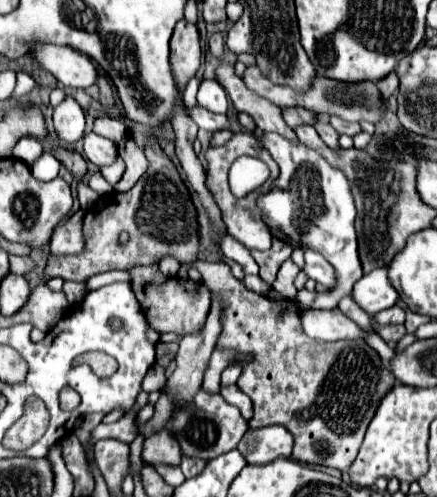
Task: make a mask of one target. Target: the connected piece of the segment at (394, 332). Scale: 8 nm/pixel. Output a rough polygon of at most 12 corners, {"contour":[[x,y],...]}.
{"contour":[[404,325],[378,327],[378,335],[390,343],[406,335]]}

